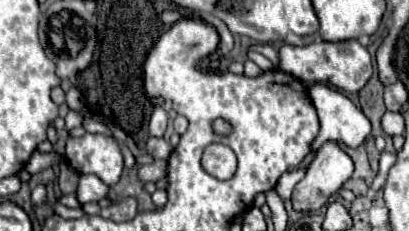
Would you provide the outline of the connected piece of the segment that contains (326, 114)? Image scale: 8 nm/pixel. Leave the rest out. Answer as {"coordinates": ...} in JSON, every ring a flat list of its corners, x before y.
{"coordinates":[[317,82,309,88,309,96,321,122,319,136,311,146,313,150,321,148,329,140,341,142,349,148,357,148,365,142,371,132,371,122,345,94]]}

